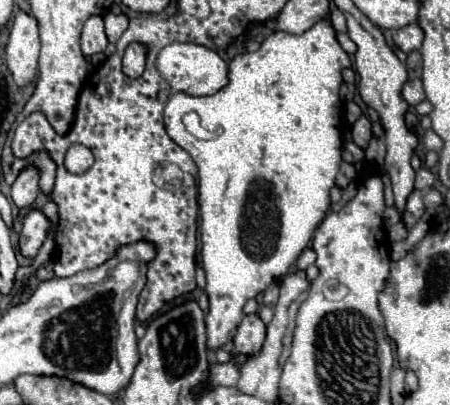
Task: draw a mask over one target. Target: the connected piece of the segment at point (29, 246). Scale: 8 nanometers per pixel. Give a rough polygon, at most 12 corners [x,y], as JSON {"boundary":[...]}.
{"boundary":[[40,210],[24,218],[18,248],[24,258],[40,250],[50,222]]}

